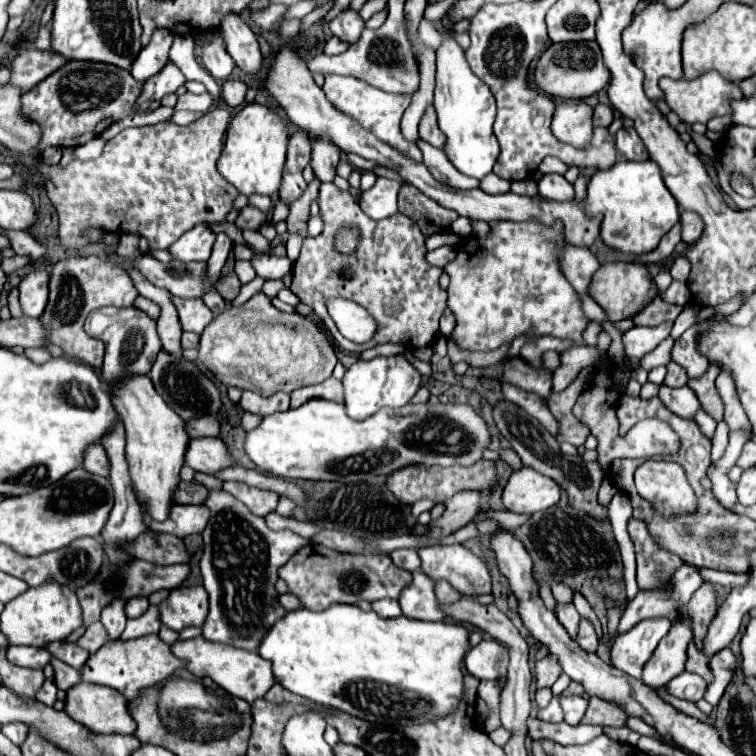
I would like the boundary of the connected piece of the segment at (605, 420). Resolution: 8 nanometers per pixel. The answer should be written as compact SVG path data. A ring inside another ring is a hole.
M605 357L601 361L599 367L593 369L587 389L579 395L575 407L573 407L573 415L589 427L591 435L597 437L598 446L598 463L603 469L607 469L611 463L617 458L623 459L651 459L655 455L673 455L679 451L679 439L677 433L669 427L669 423L661 421L661 419L643 419L637 425L633 425L627 435L620 436L618 434L619 421L616 415L617 403L619 403L619 389L613 383L613 371L615 365L609 357Z

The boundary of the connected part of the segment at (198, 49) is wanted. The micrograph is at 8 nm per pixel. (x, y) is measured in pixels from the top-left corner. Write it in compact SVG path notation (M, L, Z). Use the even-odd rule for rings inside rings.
M219 31L200 32L198 36L211 35L211 41L203 45L195 45L194 54L201 59L201 65L209 71L215 79L227 79L235 67L233 57L225 51L225 43L219 35Z

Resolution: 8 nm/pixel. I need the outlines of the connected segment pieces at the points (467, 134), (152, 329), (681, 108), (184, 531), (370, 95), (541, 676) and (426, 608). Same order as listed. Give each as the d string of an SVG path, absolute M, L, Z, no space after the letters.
M443 35L443 41L437 49L437 87L435 87L435 111L439 129L447 137L445 153L449 161L465 175L483 179L493 171L493 165L499 155L499 143L493 135L495 123L495 99L489 87L471 71L465 51L451 37Z
M103 307L89 315L85 323L85 331L91 337L97 337L105 341L105 363L103 363L103 385L111 385L115 381L121 381L129 375L149 375L151 365L161 351L161 341L157 335L155 319L151 319L145 311L137 307L117 309L117 307Z
M707 71L705 75L687 81L687 79L661 79L659 87L665 93L665 101L669 105L669 109L673 113L679 115L679 119L685 125L693 125L693 123L707 123L711 117L723 117L723 115L731 115L731 101L733 99L741 99L743 93L739 91L739 87L727 79L723 79L717 71Z
M175 505L167 521L155 523L149 517L143 517L143 521L155 533L169 533L183 539L187 535L195 535L205 529L209 521L209 509L205 505Z
M325 75L323 91L325 91L327 99L333 103L333 107L337 107L339 111L345 111L345 115L349 115L351 119L361 123L361 127L365 127L367 131L373 131L373 135L377 135L379 139L383 139L383 142L416 162L423 161L422 153L417 145L403 139L403 135L401 135L401 115L409 107L411 95L385 93L377 87L371 87L365 81L357 81L355 77L341 77L341 75Z
M547 655L545 659L537 661L537 687L551 687L561 673L563 671L557 659L553 659L553 655Z
M413 571L411 587L407 587L399 597L403 615L413 619L443 621L445 617L437 607L437 597L433 589L435 589L435 583L427 575L423 575L421 571Z

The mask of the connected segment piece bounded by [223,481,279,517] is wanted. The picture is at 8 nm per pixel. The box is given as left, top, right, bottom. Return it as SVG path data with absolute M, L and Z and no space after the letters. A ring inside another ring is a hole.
M225 481L223 489L227 493L231 493L235 499L241 499L251 509L251 513L255 513L259 517L265 517L267 513L275 511L275 507L279 503L277 493L263 491L263 489L257 489L257 487L239 483L239 481Z

